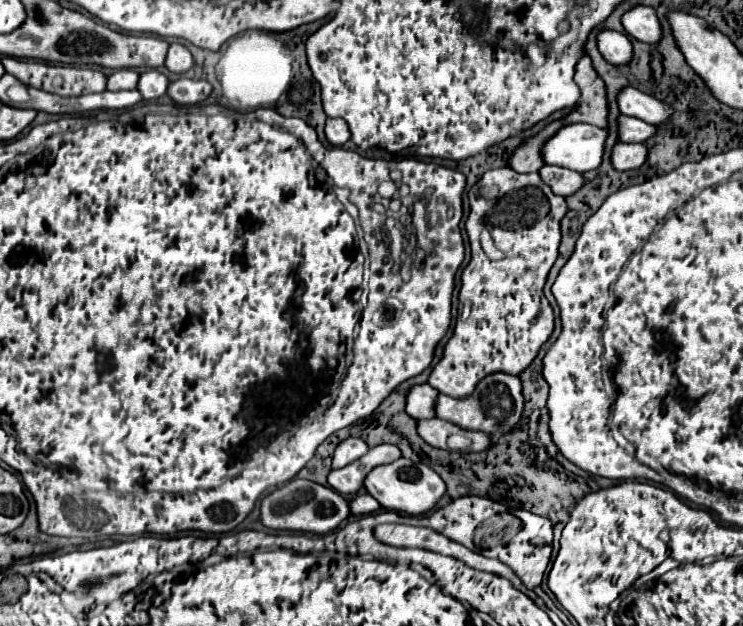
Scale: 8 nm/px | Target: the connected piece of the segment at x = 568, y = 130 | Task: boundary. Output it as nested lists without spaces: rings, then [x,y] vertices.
[[[573,123],[561,127],[541,147],[541,157],[547,165],[559,165],[585,173],[597,169],[603,159],[607,129],[587,123]]]

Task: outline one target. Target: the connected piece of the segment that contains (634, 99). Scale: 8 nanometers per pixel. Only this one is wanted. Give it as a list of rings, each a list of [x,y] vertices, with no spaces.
[[[623,87],[617,93],[617,105],[621,113],[643,119],[645,123],[651,123],[651,125],[667,121],[673,113],[673,109],[665,107],[665,103],[657,103],[657,99],[637,91],[635,87]]]

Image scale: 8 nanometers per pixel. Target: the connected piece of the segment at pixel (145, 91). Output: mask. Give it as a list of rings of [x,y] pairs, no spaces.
[[[151,69],[151,71],[141,73],[139,83],[137,83],[137,91],[141,93],[141,97],[143,97],[145,101],[155,101],[155,99],[159,99],[161,95],[165,95],[167,85],[169,85],[167,77],[165,77],[163,73]]]

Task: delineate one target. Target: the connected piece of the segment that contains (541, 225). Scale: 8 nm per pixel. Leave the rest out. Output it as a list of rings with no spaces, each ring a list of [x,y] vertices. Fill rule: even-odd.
[[[509,167],[487,171],[467,197],[471,213],[465,221],[465,231],[469,235],[471,261],[461,273],[459,299],[471,301],[473,307],[467,321],[455,325],[441,361],[429,375],[431,387],[459,399],[471,395],[473,387],[493,371],[519,375],[553,333],[553,309],[543,295],[543,285],[559,255],[559,221],[567,211],[565,199],[553,195],[537,173],[517,173]],[[483,227],[503,253],[501,261],[489,259],[481,249],[479,233]]]

